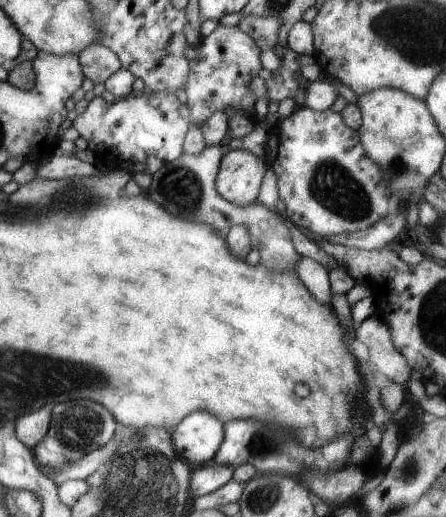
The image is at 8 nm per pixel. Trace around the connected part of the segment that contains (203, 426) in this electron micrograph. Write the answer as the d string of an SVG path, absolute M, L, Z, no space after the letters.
M197 410L184 417L171 431L177 455L192 467L212 463L223 443L224 423L212 413Z

